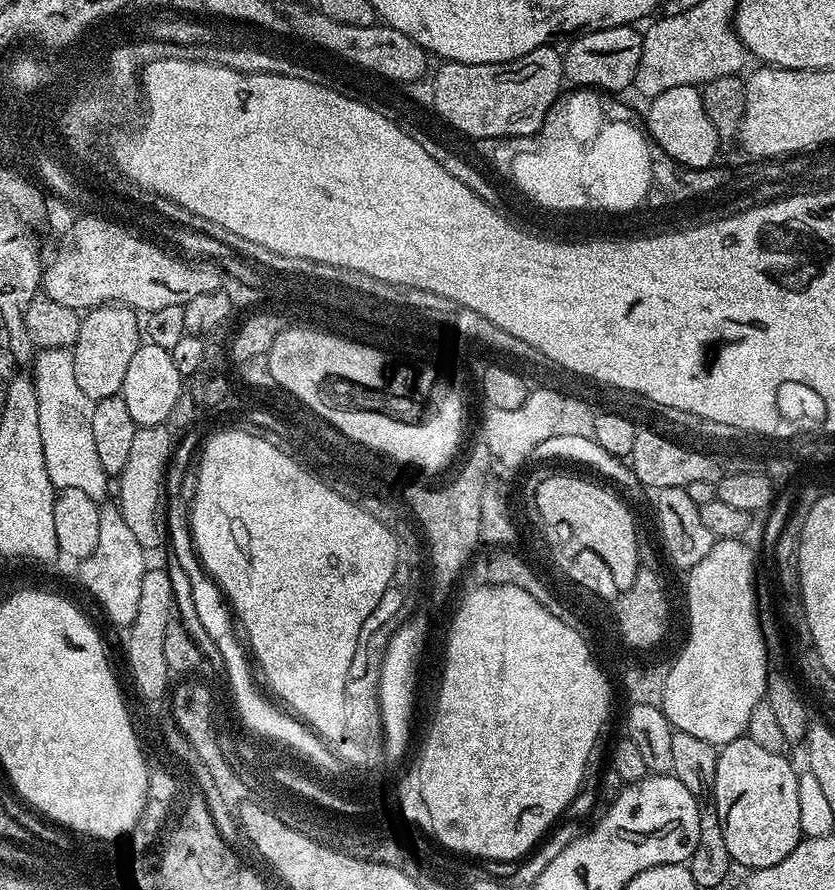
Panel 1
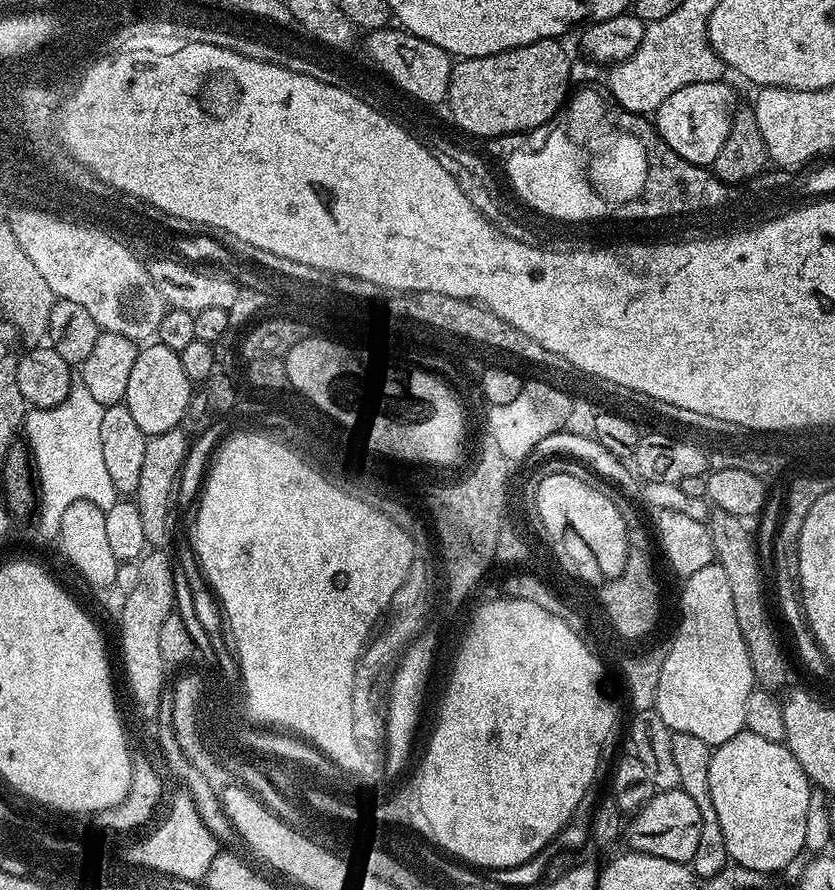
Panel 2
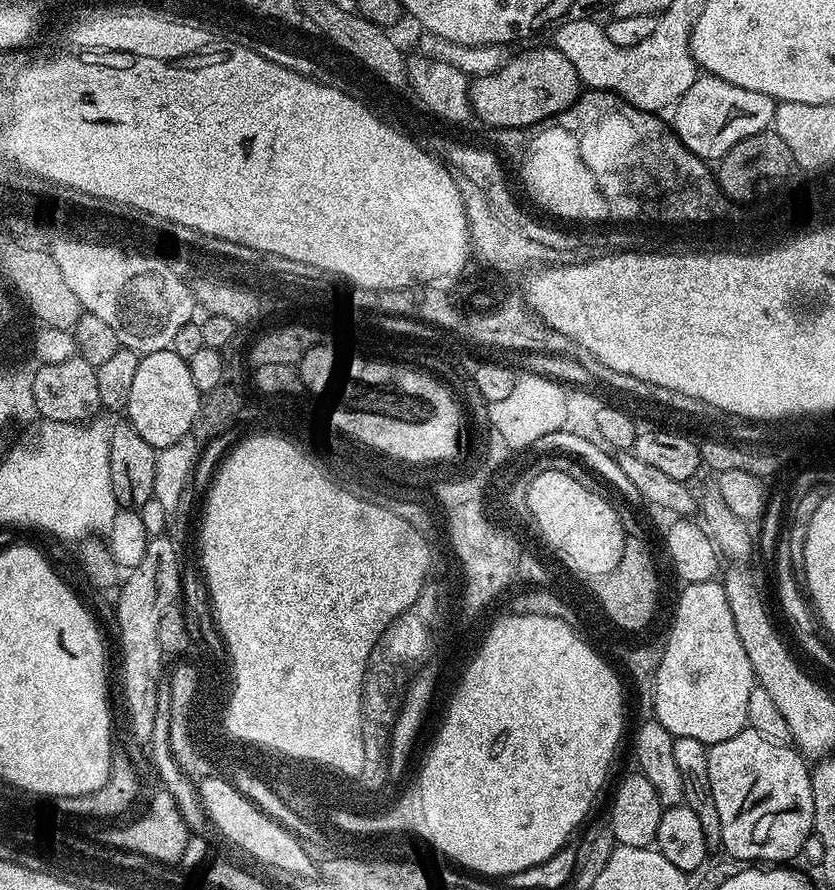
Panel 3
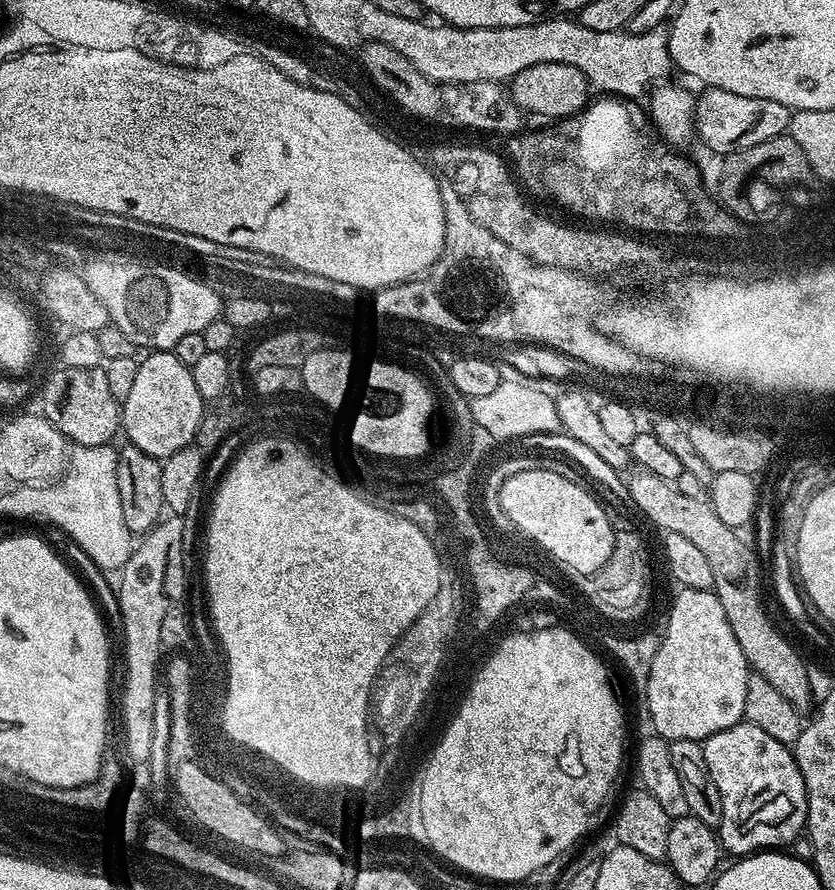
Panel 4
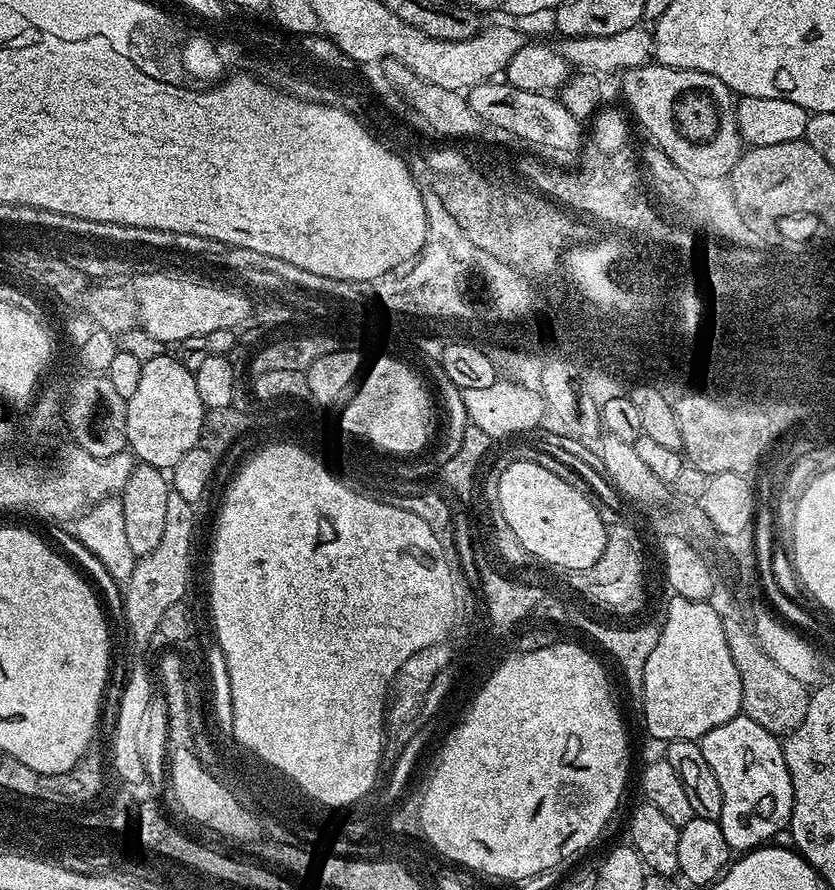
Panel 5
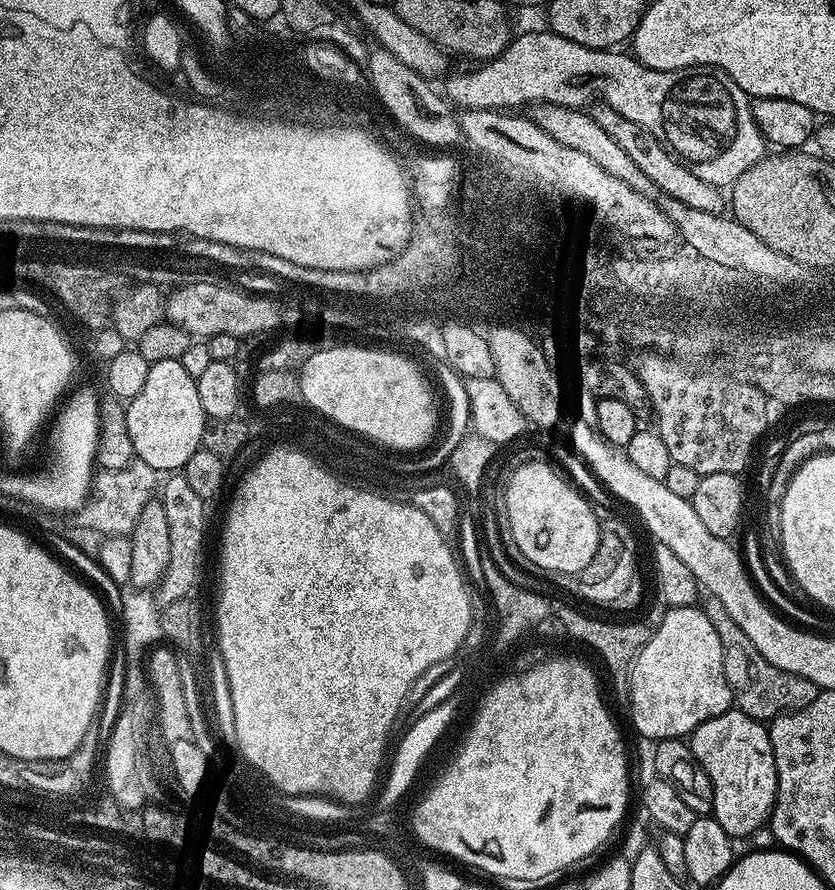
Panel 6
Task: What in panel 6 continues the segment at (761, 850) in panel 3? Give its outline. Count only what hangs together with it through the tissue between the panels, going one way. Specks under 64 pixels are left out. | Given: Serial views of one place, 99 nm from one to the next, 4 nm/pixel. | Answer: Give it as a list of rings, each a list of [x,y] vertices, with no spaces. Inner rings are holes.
[[[729,710],[695,728],[690,747],[714,786],[712,816],[718,826],[733,838],[748,838],[763,829],[769,823],[776,801],[776,763],[768,728],[745,712]]]

